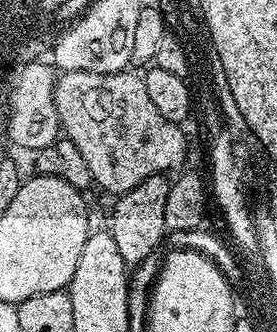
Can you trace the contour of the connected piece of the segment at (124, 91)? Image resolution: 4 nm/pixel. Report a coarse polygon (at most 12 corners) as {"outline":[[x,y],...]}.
{"outline":[[130,70],[63,71],[65,139],[106,192],[178,170],[186,136]]}

